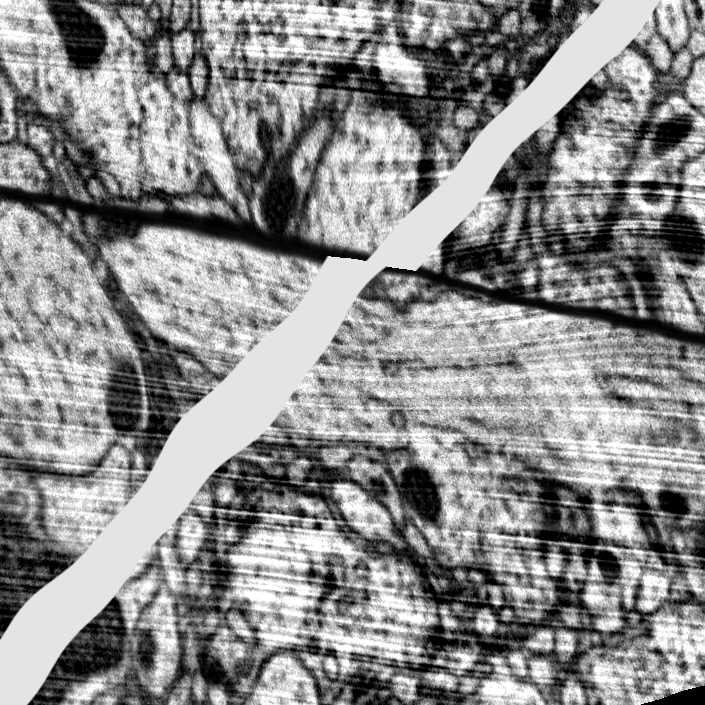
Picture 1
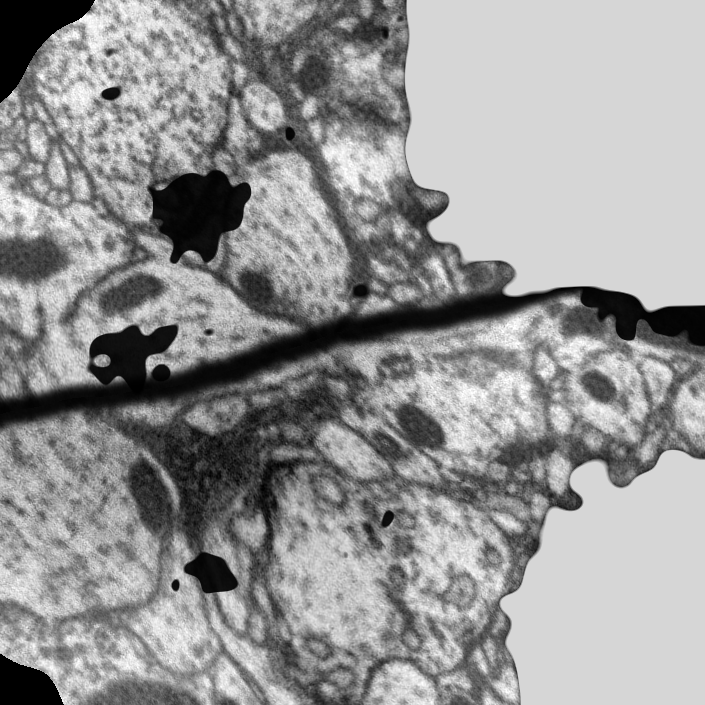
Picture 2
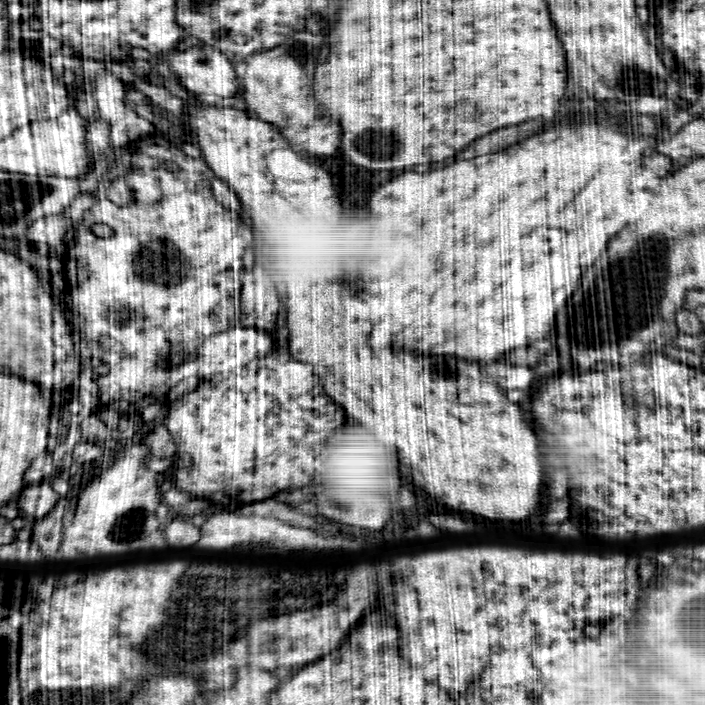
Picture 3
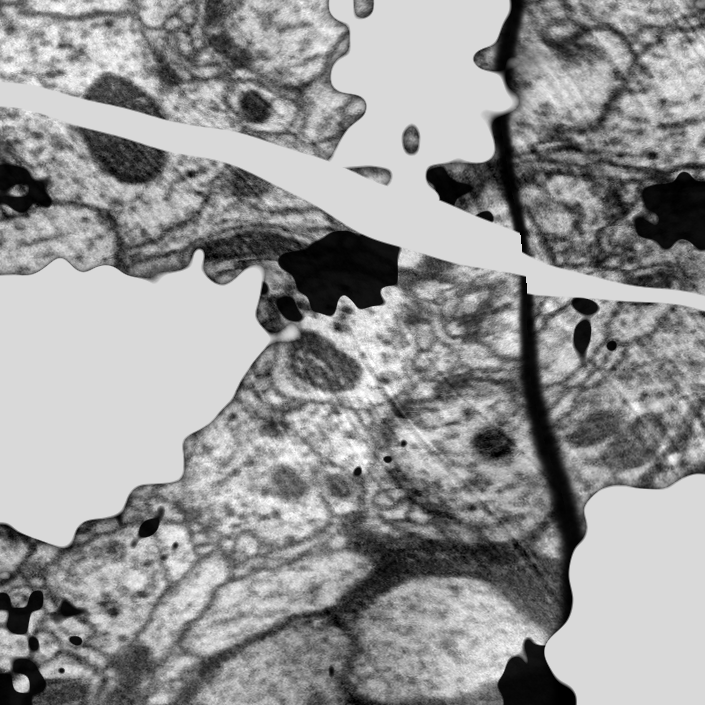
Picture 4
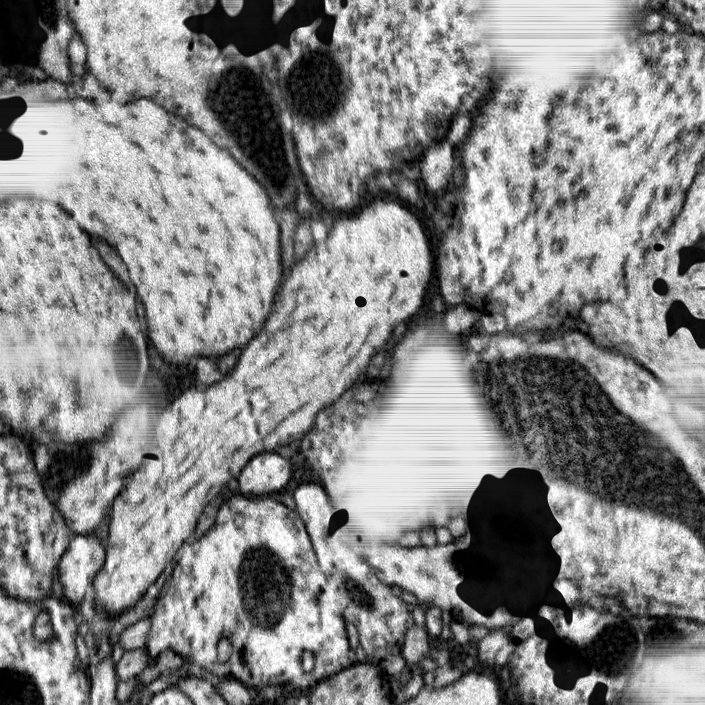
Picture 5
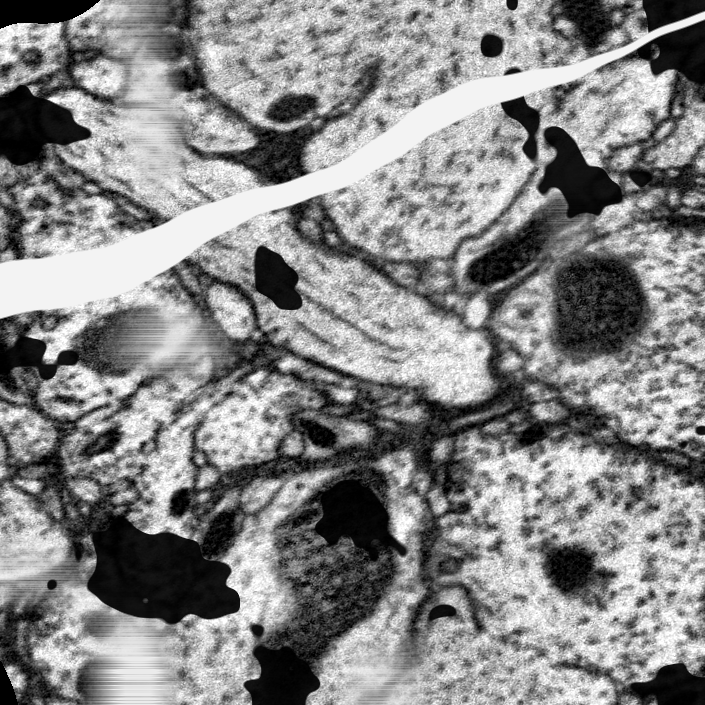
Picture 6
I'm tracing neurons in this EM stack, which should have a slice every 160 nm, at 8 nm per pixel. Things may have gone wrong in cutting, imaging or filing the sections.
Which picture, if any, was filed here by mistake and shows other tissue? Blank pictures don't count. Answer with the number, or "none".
4

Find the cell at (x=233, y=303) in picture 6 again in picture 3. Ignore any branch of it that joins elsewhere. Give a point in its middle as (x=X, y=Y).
(x=259, y=298)

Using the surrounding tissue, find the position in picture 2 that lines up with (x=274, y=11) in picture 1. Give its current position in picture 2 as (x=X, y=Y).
(x=135, y=109)

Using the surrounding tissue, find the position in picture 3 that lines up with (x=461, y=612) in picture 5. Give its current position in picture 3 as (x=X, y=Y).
(x=101, y=486)

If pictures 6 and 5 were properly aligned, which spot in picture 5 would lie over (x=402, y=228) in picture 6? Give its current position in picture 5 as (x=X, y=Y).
(x=229, y=273)

